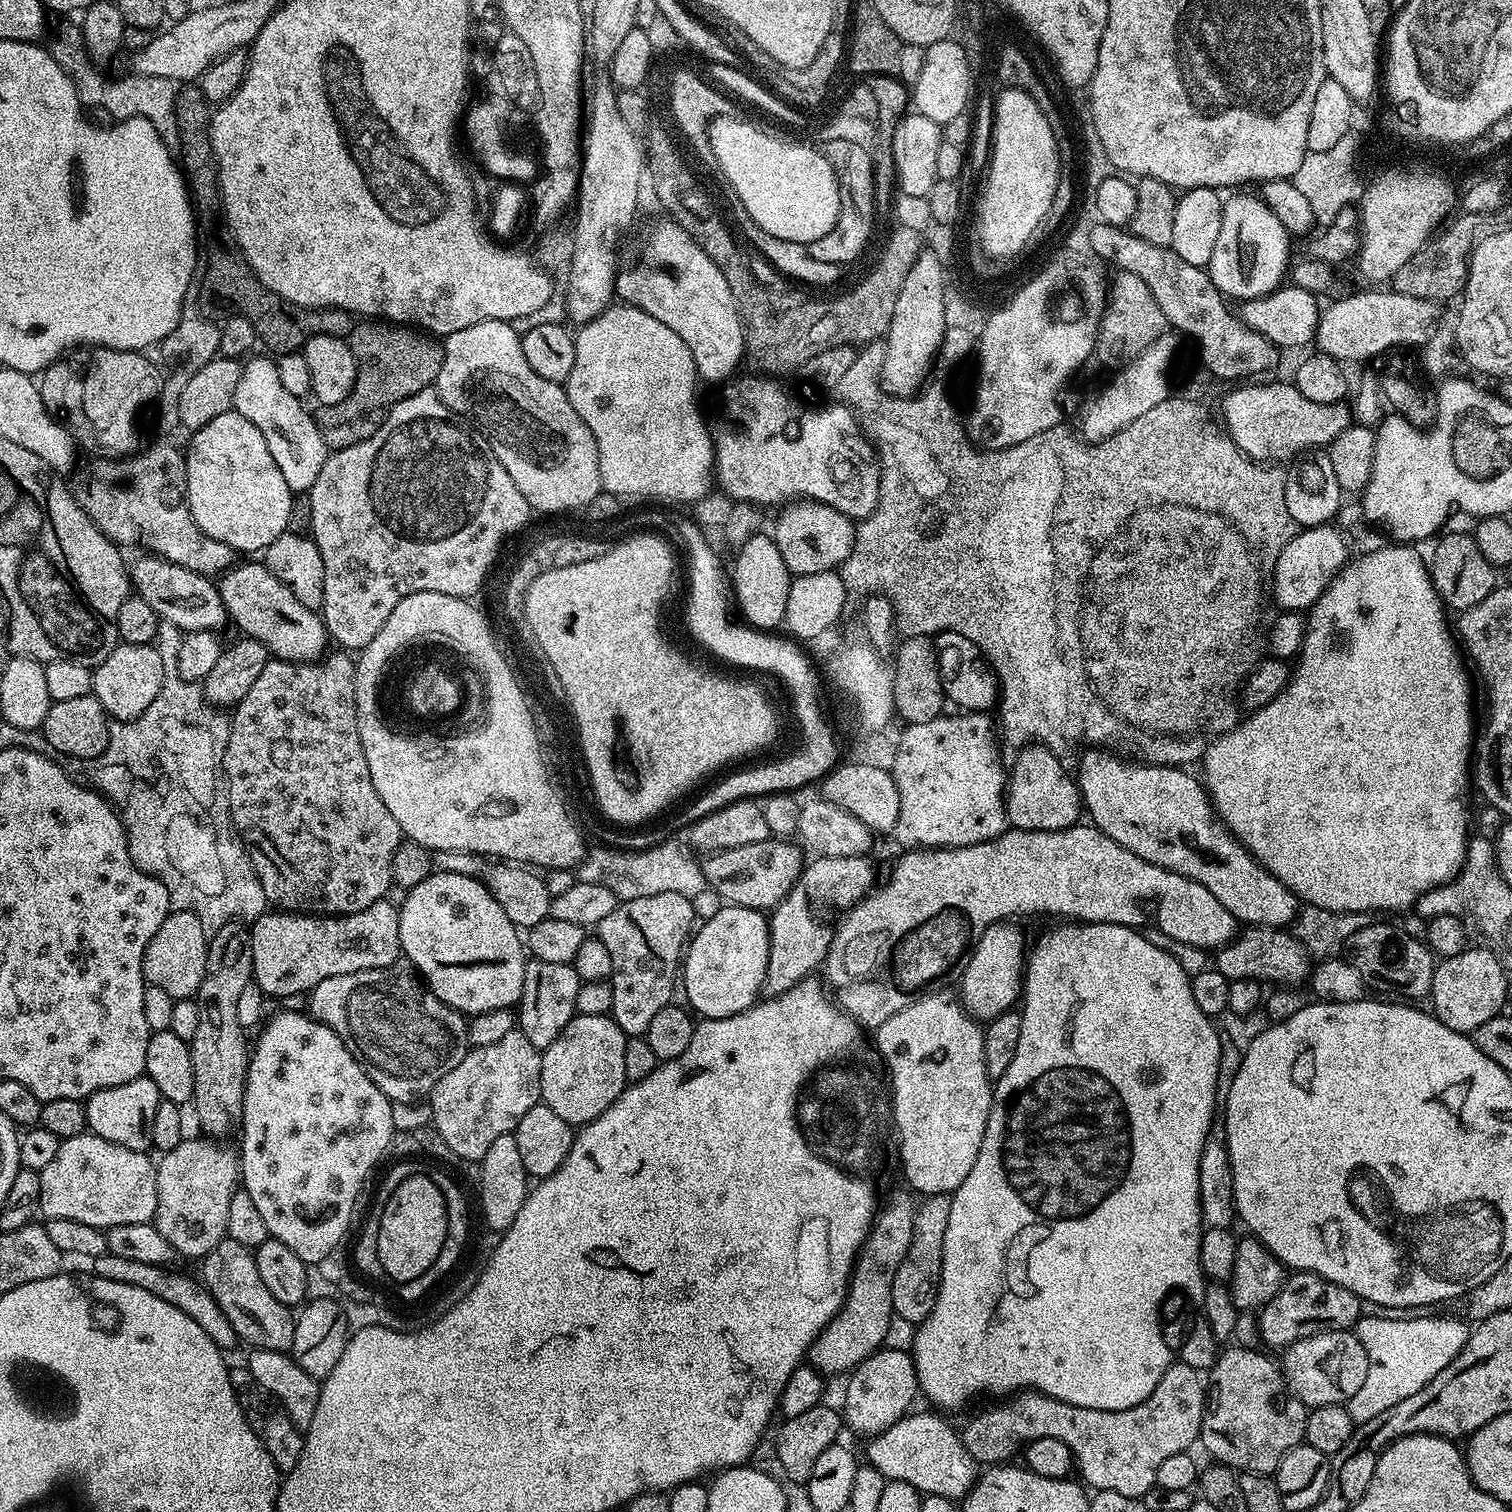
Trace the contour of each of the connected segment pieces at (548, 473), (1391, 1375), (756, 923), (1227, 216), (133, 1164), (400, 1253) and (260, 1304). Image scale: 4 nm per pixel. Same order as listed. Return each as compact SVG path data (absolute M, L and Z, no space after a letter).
M483 320L474 326L466 326L466 330L458 330L454 334L443 337L442 345L444 347L444 357L442 358L441 372L438 374L434 388L438 393L440 400L449 408L454 410L457 416L464 417L471 422L490 442L498 462L506 466L506 474L514 478L514 486L522 490L522 498L526 498L529 509L540 512L568 512L571 508L582 510L588 502L593 501L602 489L600 486L600 471L598 470L598 446L594 442L594 434L590 434L590 426L578 418L578 410L570 406L570 398L567 391L561 385L550 382L546 378L538 378L534 370L530 367L530 362L526 362L526 354L522 354L521 333L517 332L511 323L502 320Z
M1364 1314L1356 1321L1354 1331L1366 1348L1368 1373L1358 1394L1354 1394L1346 1405L1353 1425L1370 1422L1370 1418L1378 1418L1382 1410L1390 1410L1394 1402L1418 1394L1418 1390L1438 1378L1438 1374L1442 1374L1466 1346L1470 1328L1463 1319L1424 1315L1428 1314L1396 1315L1400 1317Z
M737 904L721 906L714 918L703 921L695 929L682 957L682 992L688 995L687 1007L706 1020L730 1018L757 1003L766 978L768 961L768 920L763 911Z
M1259 195L1227 197L1222 210L1222 230L1218 230L1218 242L1214 242L1214 254L1210 254L1206 269L1208 277L1221 296L1236 302L1268 296L1285 283L1291 243L1286 226L1278 222L1274 210Z
M87 1130L79 1132L60 1141L58 1154L41 1170L40 1174L40 1212L48 1220L54 1218L70 1218L74 1222L86 1222L86 1226L94 1226L107 1230L114 1226L130 1226L131 1224L147 1224L156 1214L156 1164L148 1152L126 1150L126 1146L118 1146L114 1142L106 1142L106 1138L98 1138Z
M428 1174L410 1176L390 1195L388 1212L384 1212L384 1224L380 1224L380 1256L384 1260L384 1269L403 1284L426 1274L426 1270L430 1270L430 1266L438 1258L447 1233L448 1211L442 1190L438 1190Z
M225 1238L199 1261L199 1279L208 1293L218 1302L222 1314L230 1318L237 1337L252 1348L291 1353L296 1329L296 1316L289 1305L278 1302L262 1283L253 1249Z

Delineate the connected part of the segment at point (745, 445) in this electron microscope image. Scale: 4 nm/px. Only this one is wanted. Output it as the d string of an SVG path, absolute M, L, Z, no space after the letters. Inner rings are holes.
M763 374L745 375L727 385L720 429L714 432L714 480L719 491L730 501L742 504L784 506L799 499L816 500L856 522L871 516L880 497L880 462L874 458L873 445L866 439L855 415L843 403L832 402L829 408L806 413L796 428L796 436L784 436L788 423L796 416L791 394L780 385L783 383L779 379Z

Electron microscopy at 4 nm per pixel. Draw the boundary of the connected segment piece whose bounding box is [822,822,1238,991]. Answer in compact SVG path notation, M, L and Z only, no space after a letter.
M1077 822L1057 832L1027 832L1012 828L981 844L961 848L918 848L905 851L903 855L884 885L873 887L863 900L839 917L840 925L835 925L828 953L840 958L830 972L822 972L825 981L836 978L836 970L844 962L844 948L854 948L866 934L908 930L908 924L914 924L930 910L932 924L922 924L918 932L904 940L898 946L896 960L902 962L902 976L906 974L906 968L916 968L918 986L933 991L943 989L963 973L966 957L990 925L1016 918L1012 916L1028 916L1031 912L1049 912L1052 916L1060 915L1060 918L1086 924L1125 924L1134 929L1144 926L1140 924L1156 924L1162 935L1188 948L1219 950L1225 944L1231 944L1238 932L1238 921L1222 902L1218 902L1218 898L1214 898L1214 894L1210 894L1210 890L1206 890L1206 886L1202 886L1202 882L1194 882L1130 854L1130 850L1118 846L1114 838L1102 834L1100 828L1088 822Z

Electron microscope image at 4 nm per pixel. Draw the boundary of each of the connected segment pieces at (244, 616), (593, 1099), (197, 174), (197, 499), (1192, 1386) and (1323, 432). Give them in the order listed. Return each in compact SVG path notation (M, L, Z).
M263 562L237 563L219 577L218 587L231 623L236 623L247 639L262 642L275 659L306 664L325 655L330 637L324 629L323 619L313 609L302 606L302 602L294 598L292 591Z
M575 1015L572 1021L550 1042L550 1046L543 1049L540 1061L542 1062L542 1082L540 1083L540 1098L544 1105L558 1118L562 1118L573 1126L589 1124L594 1118L602 1114L622 1095L628 1079L626 1078L626 1042L629 1037L624 1035L622 1029L612 1020L611 1015L606 1016L582 1016Z
M184 86L176 93L176 121L178 122L178 160L182 165L182 175L187 183L191 199L194 201L194 215L198 229L198 248L208 259L208 265L204 268L204 277L199 277L200 293L194 296L198 305L199 315L205 321L223 321L229 316L241 316L250 321L250 326L254 326L256 335L261 345L265 344L268 349L276 354L285 352L295 352L303 349L304 344L310 338L318 334L330 334L334 338L346 338L355 330L357 321L353 313L344 308L303 308L297 304L292 304L284 300L274 290L270 290L260 279L252 273L252 268L246 262L246 258L236 246L232 239L231 232L227 227L222 226L222 208L220 199L220 177L216 170L216 158L212 155L212 112L208 100L200 93L199 87Z
M234 410L218 414L214 422L191 433L192 445L186 448L187 506L194 522L210 538L226 542L237 553L263 553L283 532L288 531L294 493L286 486L282 470L266 446L266 438L254 422Z
M1173 1362L1166 1370L1166 1374L1162 1374L1162 1382L1154 1386L1150 1398L1146 1398L1138 1406L1130 1406L1130 1410L1117 1412L1090 1410L1031 1390L1021 1390L1005 1400L1008 1400L1005 1404L996 1404L993 1408L982 1409L965 1426L964 1432L962 1428L962 1439L966 1450L970 1450L970 1458L974 1458L977 1465L999 1466L1011 1461L1012 1455L1016 1451L1017 1455L1022 1446L1027 1445L1030 1440L1037 1440L1043 1436L1058 1438L1058 1442L1062 1442L1070 1450L1075 1471L1077 1473L1080 1471L1079 1479L1089 1489L1143 1498L1150 1489L1156 1487L1158 1466L1162 1466L1162 1461L1179 1452L1188 1452L1191 1444L1195 1445L1199 1441L1206 1407L1206 1384L1197 1369Z
M1248 382L1243 386L1236 386L1233 392L1228 392L1224 396L1224 405L1221 406L1220 412L1224 415L1224 428L1223 431L1232 439L1233 442L1241 449L1244 453L1247 454L1251 460L1257 462L1263 462L1268 466L1277 466L1283 460L1292 460L1296 455L1299 454L1300 448L1320 448L1323 449L1325 446L1332 444L1334 438L1342 430L1346 430L1353 423L1353 413L1350 411L1349 405L1347 403L1341 402L1338 404L1323 404L1322 402L1310 402L1310 398L1302 398L1300 392L1296 389L1295 383L1288 382L1288 384L1256 384L1260 382Z

